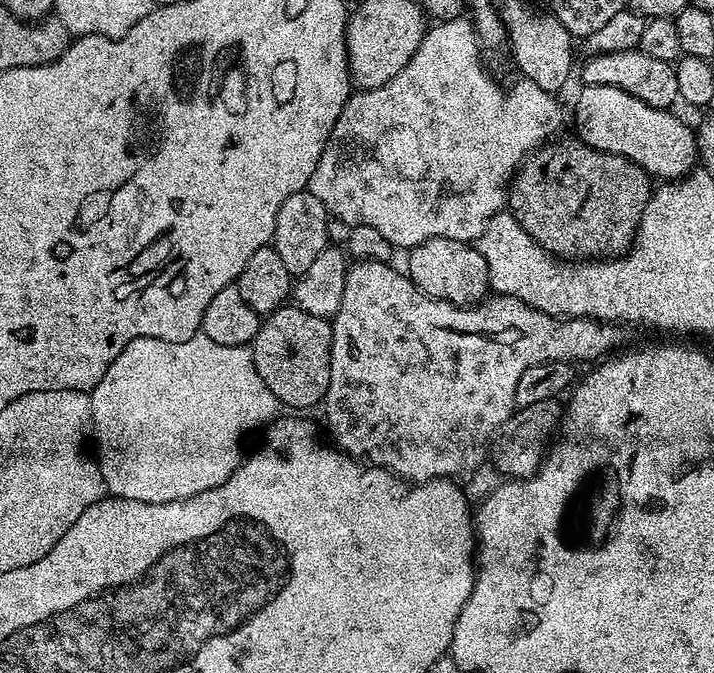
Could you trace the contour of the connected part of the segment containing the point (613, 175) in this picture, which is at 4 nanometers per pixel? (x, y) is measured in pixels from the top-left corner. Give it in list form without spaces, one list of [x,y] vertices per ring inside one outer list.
[[[579,138],[573,140],[553,139],[551,142],[541,144],[535,152],[525,156],[524,163],[516,169],[516,175],[510,181],[510,187],[506,197],[507,211],[511,212],[514,219],[520,223],[522,230],[526,230],[526,234],[530,234],[530,238],[534,238],[534,242],[538,242],[547,252],[554,256],[559,256],[565,262],[579,262],[589,258],[611,258],[613,256],[623,256],[632,246],[632,241],[636,238],[636,231],[640,225],[642,214],[648,205],[648,199],[652,197],[654,191],[653,177],[637,166],[634,162],[622,158],[618,154],[610,154],[602,150],[594,150],[590,145],[584,143]]]

